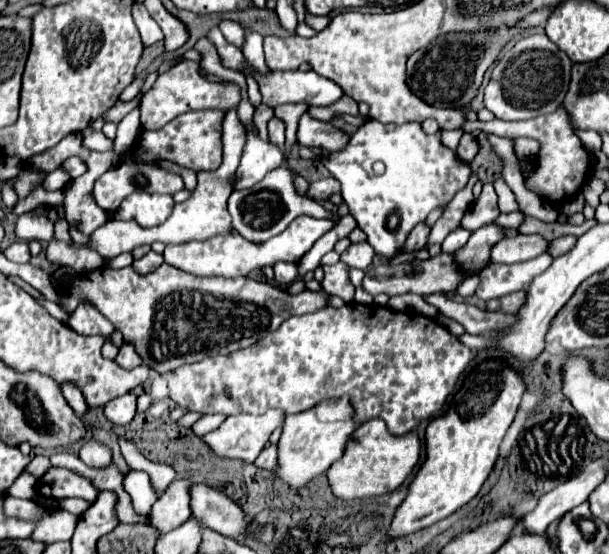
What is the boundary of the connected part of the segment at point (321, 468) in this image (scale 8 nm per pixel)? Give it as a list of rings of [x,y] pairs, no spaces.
[[[348,398],[324,400],[318,406],[286,416],[284,432],[278,444],[278,468],[276,474],[290,486],[304,486],[318,474],[326,472],[344,450],[346,442],[358,430],[360,422],[354,420],[354,406]]]

